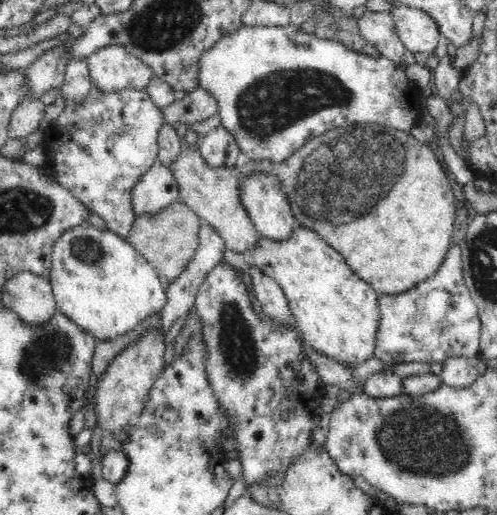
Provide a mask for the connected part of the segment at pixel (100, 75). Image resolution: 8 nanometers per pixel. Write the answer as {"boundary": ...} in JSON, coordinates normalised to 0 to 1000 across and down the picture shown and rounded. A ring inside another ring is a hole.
{"boundary":[[[227,87],[195,95],[175,111],[185,161],[211,179],[239,179],[247,173],[288,175],[310,150],[308,138],[278,109],[264,105],[254,91]]]}

